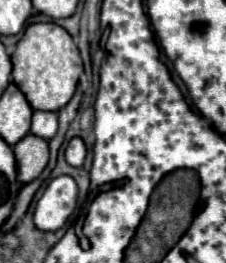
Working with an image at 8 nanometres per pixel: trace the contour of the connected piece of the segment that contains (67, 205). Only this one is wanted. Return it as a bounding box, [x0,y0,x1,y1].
[34,176,78,232]

